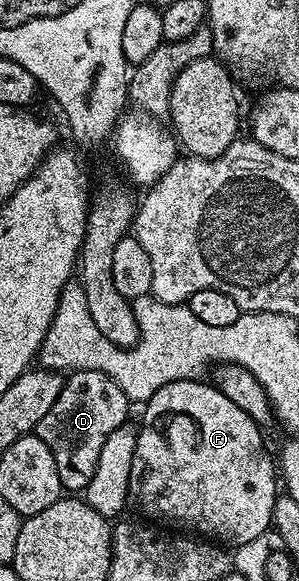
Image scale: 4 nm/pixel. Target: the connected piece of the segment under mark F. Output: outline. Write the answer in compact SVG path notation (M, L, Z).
M188 378L163 384L163 388L144 403L145 415L137 430L129 492L135 506L137 502L138 508L146 514L146 519L189 536L200 536L225 548L236 548L247 544L247 540L255 540L255 536L263 536L263 532L273 526L279 470L274 455L272 458L265 447L262 427L247 416L239 404L223 396L216 385L209 383L208 386L207 383Z

